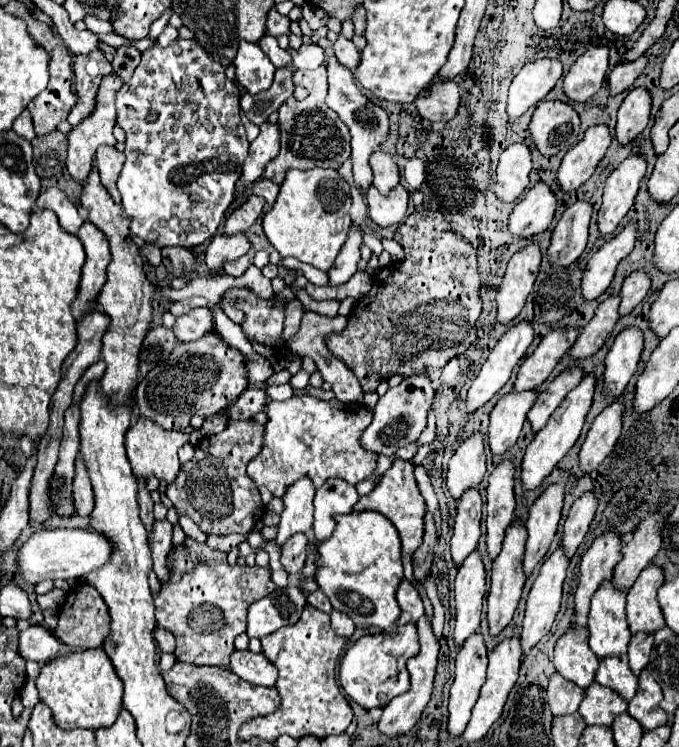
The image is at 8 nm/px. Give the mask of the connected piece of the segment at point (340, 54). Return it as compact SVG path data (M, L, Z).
M341 34L337 38L337 42L335 42L335 56L349 70L355 70L359 66L359 60L361 60L355 44L351 40L347 40L345 36L341 36Z

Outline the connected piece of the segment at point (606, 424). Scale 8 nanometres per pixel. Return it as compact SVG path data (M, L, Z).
M619 396L593 420L591 430L587 432L587 438L579 452L583 472L591 472L593 468L597 468L615 448L623 428L623 408L625 398Z

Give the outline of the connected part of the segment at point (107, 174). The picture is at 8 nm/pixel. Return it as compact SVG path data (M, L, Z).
M113 146L99 148L97 168L99 168L99 174L101 174L101 182L109 190L109 194L115 202L121 202L121 194L117 190L117 178L119 178L119 172L121 172L123 164L125 164L125 154L123 152L119 152Z

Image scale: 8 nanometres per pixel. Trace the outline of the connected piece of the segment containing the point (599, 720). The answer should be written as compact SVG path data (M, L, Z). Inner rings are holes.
M593 682L585 692L585 700L581 702L579 712L591 726L611 726L613 720L627 710L627 704L629 702L619 692L613 692L611 688Z

